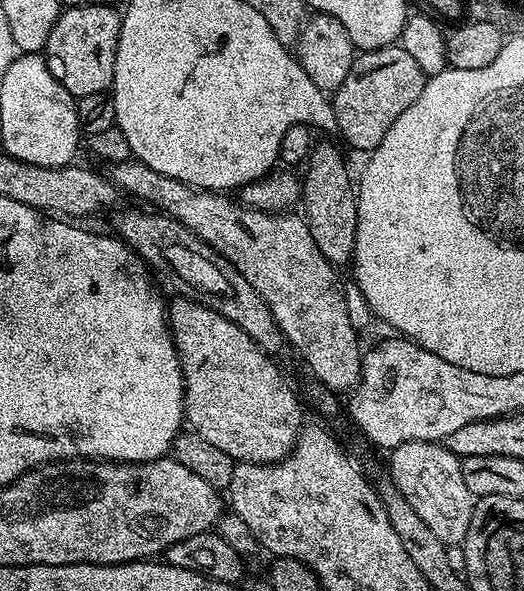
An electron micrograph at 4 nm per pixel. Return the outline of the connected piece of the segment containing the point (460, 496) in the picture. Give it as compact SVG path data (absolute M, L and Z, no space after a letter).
M410 441L390 450L389 480L409 499L409 507L446 545L460 544L469 531L469 519L475 510L476 498L471 496L465 479L461 479L462 460L438 441Z

